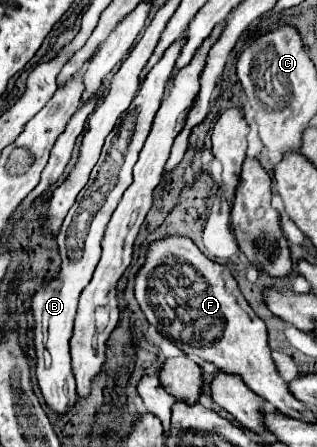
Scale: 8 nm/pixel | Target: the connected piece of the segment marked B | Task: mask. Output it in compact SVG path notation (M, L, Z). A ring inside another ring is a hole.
M180 37L176 43L172 43L162 59L150 69L146 79L140 85L138 95L134 97L132 105L122 113L122 119L118 119L114 131L106 137L106 143L102 147L102 155L98 163L94 165L88 183L78 193L76 203L64 217L64 223L58 233L58 245L60 245L60 257L62 257L62 269L60 275L44 285L32 299L32 311L34 311L34 351L36 351L36 379L42 391L42 397L46 405L50 405L58 413L68 413L72 405L76 403L76 381L72 371L72 355L70 355L70 337L74 329L74 317L78 309L78 297L82 289L90 283L92 273L100 261L100 243L104 239L106 225L110 221L110 215L114 213L114 207L120 203L124 191L132 183L132 167L138 161L138 155L142 151L142 143L146 141L152 119L160 107L160 101L164 97L164 87L168 77L172 75L178 55L184 47L186 39Z

